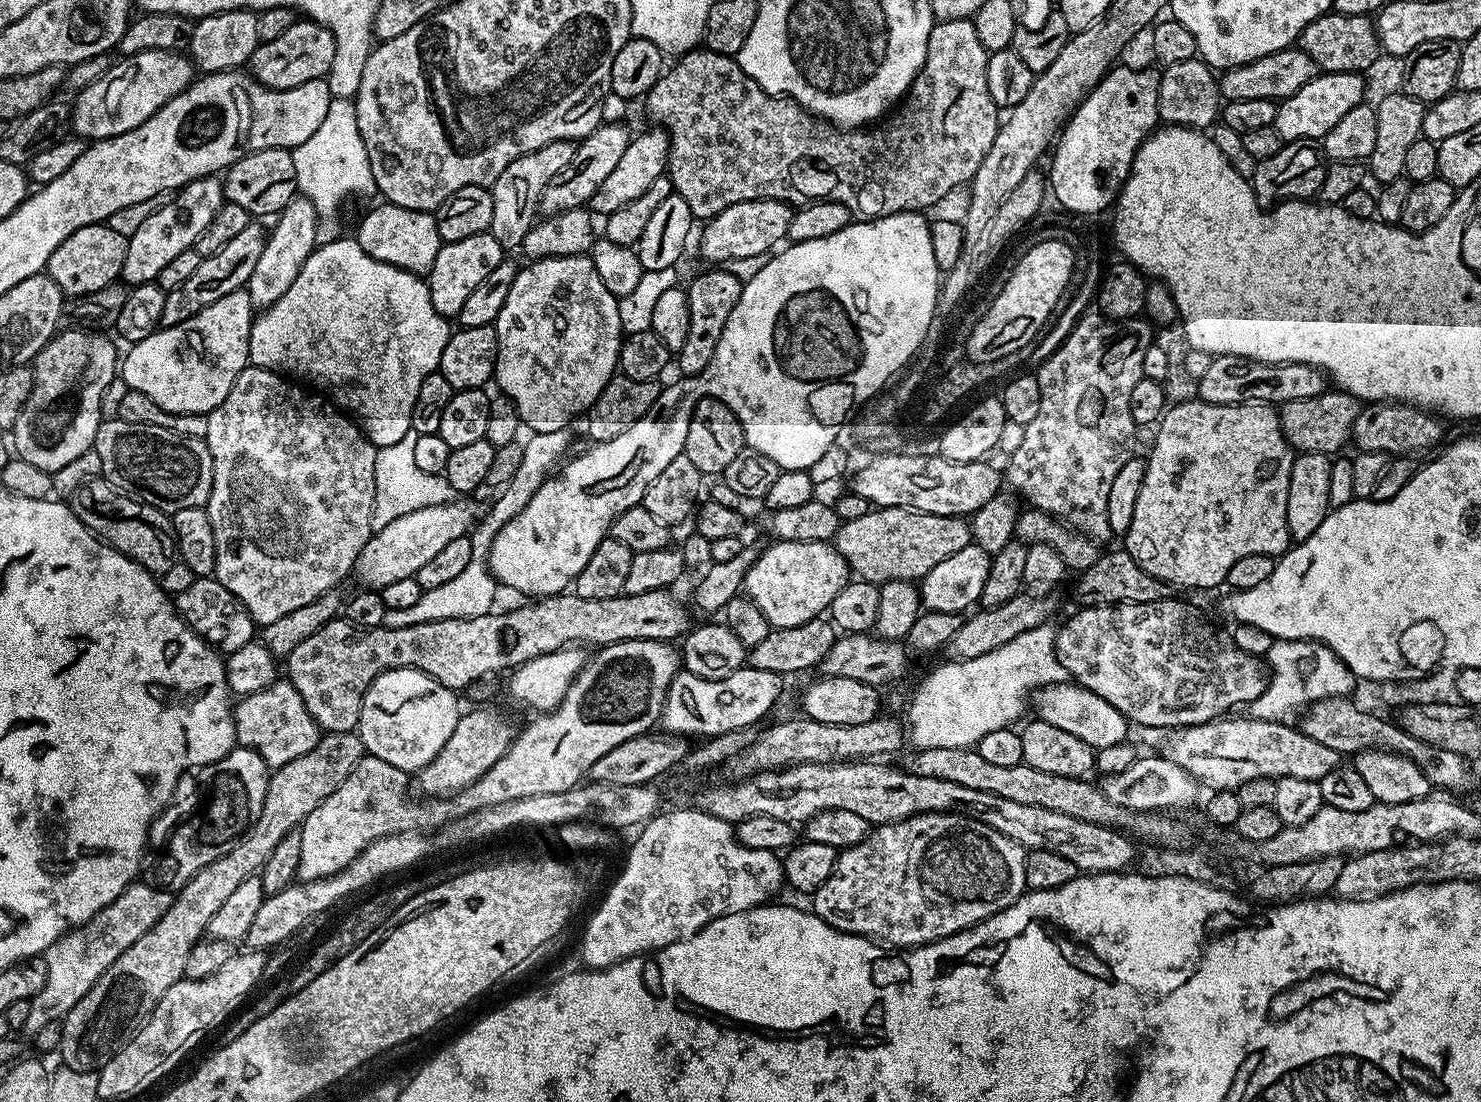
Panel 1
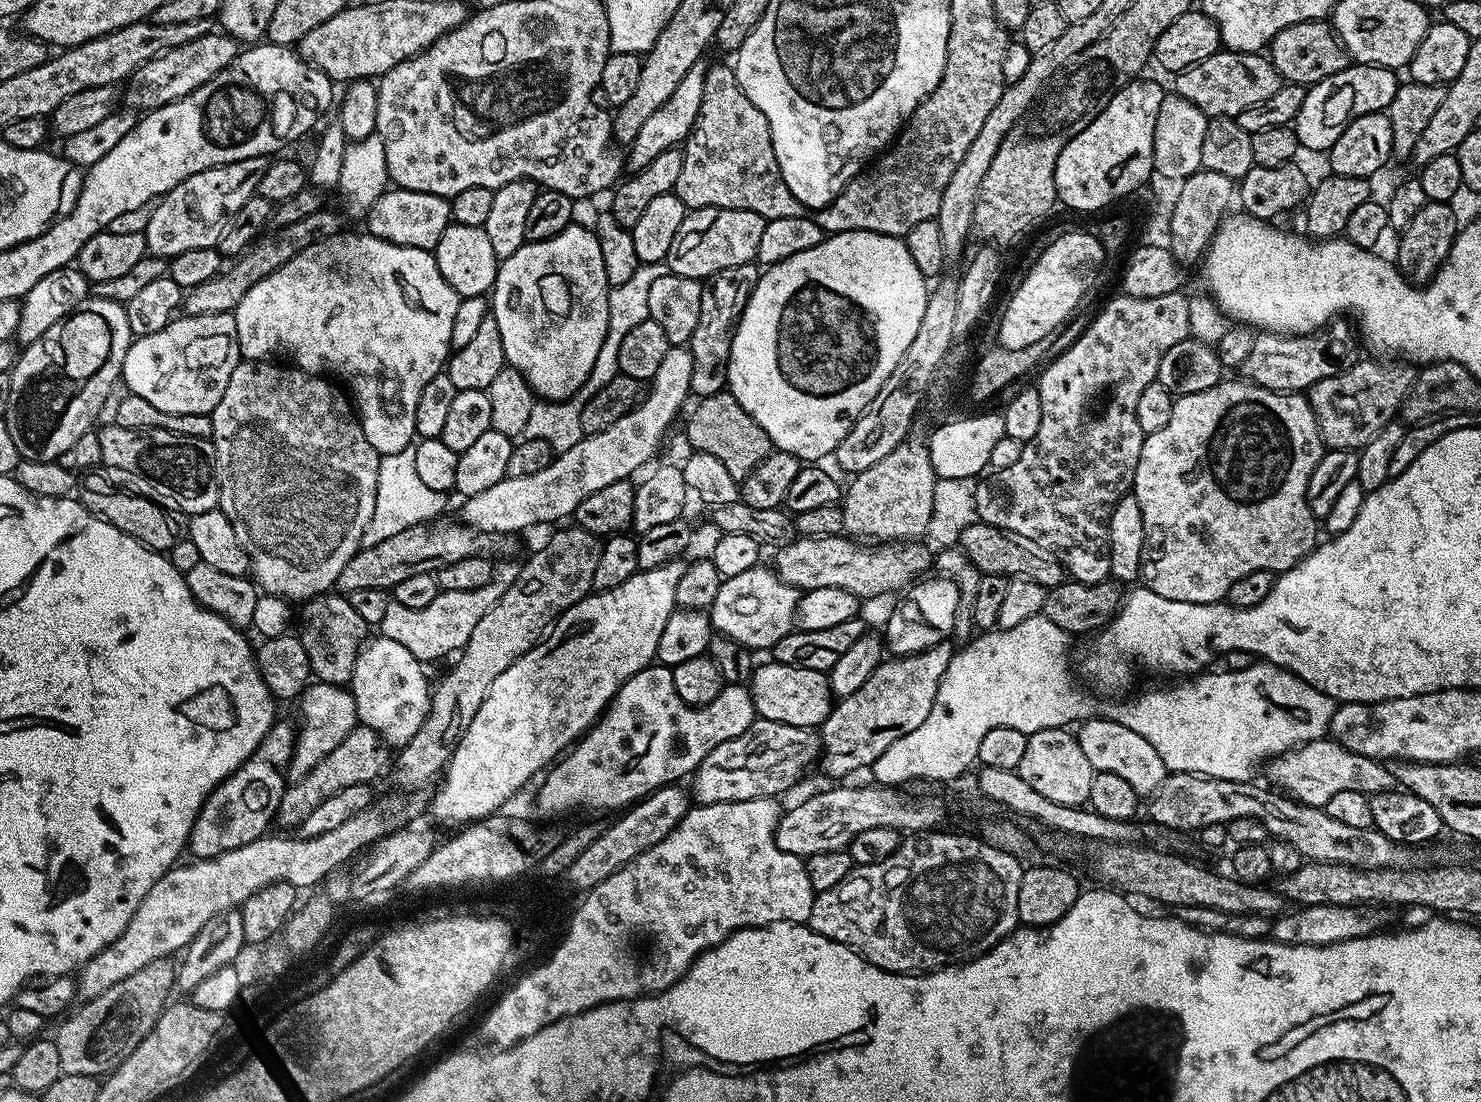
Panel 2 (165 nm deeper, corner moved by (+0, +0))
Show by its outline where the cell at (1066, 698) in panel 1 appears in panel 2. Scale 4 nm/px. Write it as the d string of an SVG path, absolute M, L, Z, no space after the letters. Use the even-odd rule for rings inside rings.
M1089 718L1083 721L1079 728L1080 749L1096 772L1118 774L1118 778L1134 786L1141 798L1151 797L1164 781L1166 769L1162 758L1158 758L1158 750L1154 750L1154 746L1150 746L1150 742L1142 738L1142 734L1107 718Z

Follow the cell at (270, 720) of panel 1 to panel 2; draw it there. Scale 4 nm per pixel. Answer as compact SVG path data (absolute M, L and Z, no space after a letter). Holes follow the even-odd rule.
M309 683L298 697L299 704L304 725L299 725L296 750L292 754L292 761L289 762L286 773L287 779L292 782L306 778L306 774L310 774L310 770L314 770L314 766L318 766L322 758L326 758L352 730L358 727L355 698L347 687L338 684Z

